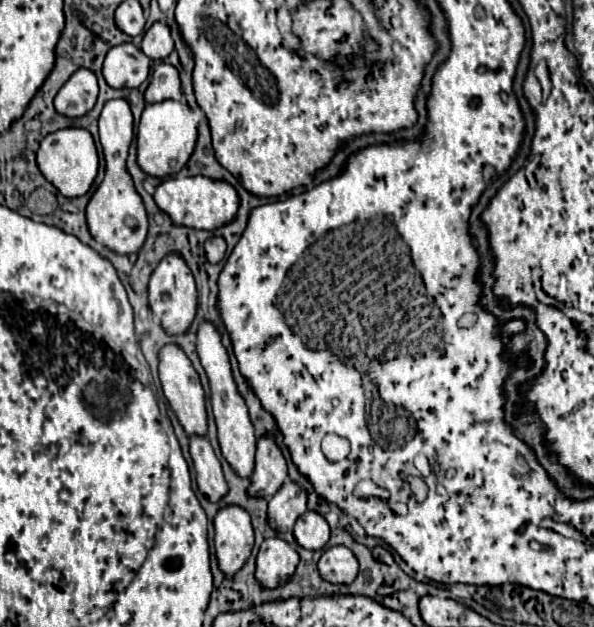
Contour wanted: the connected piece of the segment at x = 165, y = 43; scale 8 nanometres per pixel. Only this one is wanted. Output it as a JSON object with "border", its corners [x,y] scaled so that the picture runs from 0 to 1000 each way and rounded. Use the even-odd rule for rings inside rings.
{"border":[[[258,37],[237,65],[237,81],[261,100],[274,97],[291,81],[291,62],[278,37]]]}

